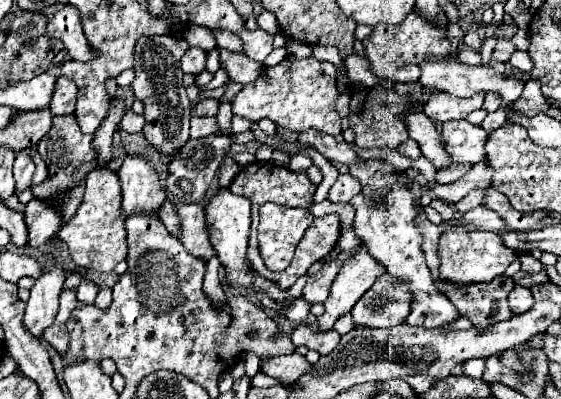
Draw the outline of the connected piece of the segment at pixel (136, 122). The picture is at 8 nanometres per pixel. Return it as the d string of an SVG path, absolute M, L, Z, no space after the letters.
M128 110L126 116L122 118L118 130L128 132L128 134L134 134L134 132L140 132L142 126L144 126L144 116L142 116L142 114L132 114L132 112Z

